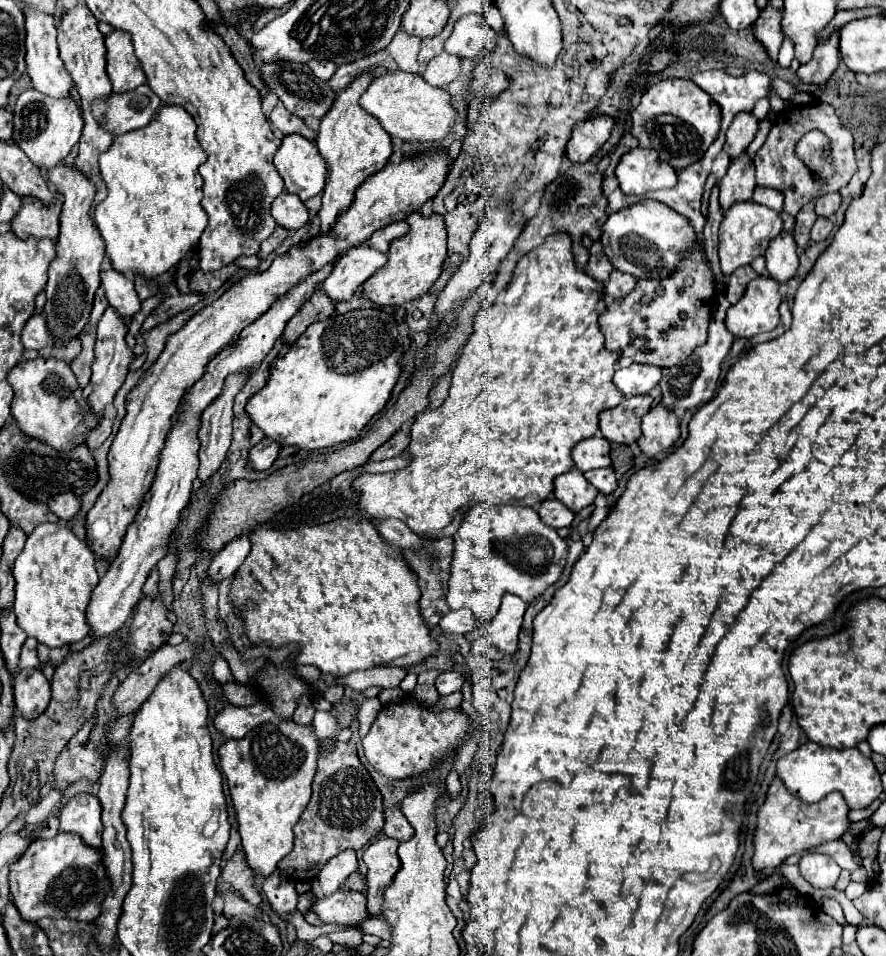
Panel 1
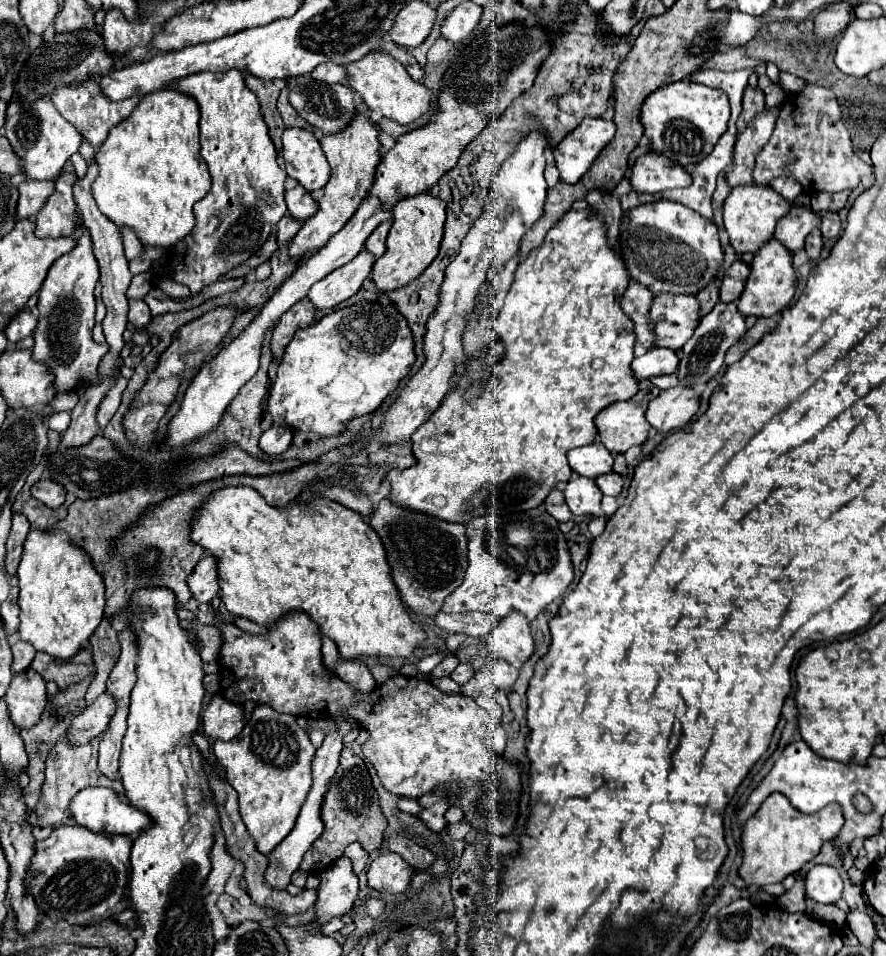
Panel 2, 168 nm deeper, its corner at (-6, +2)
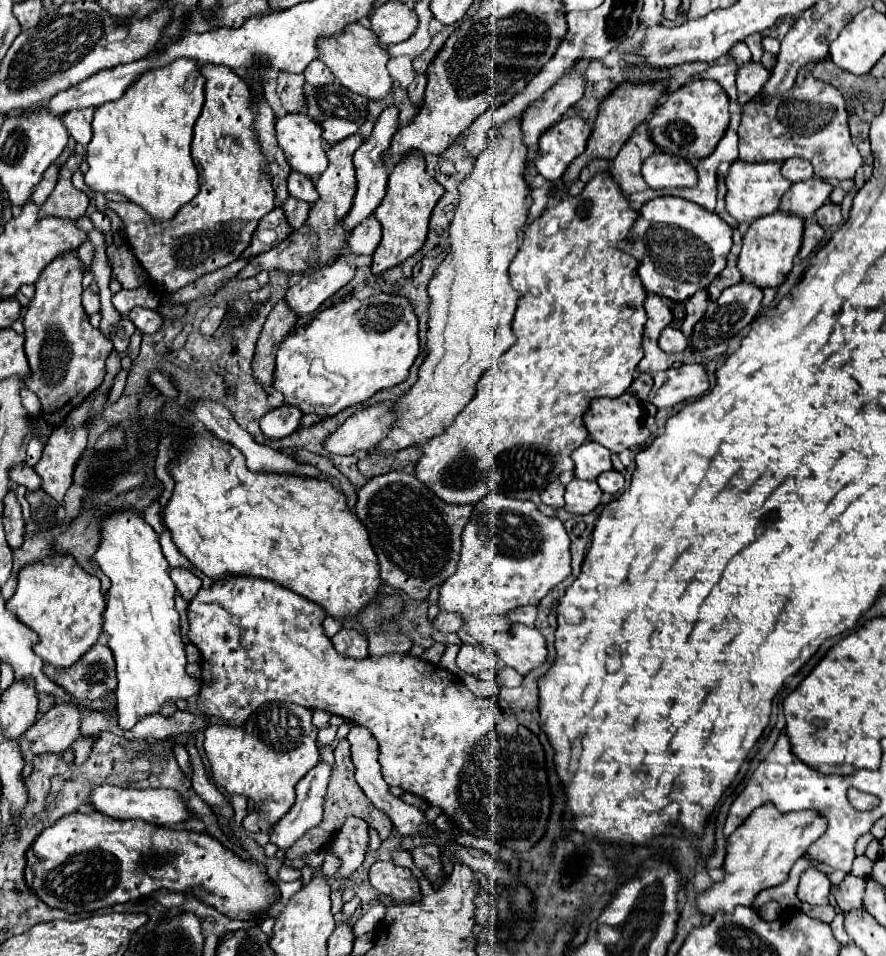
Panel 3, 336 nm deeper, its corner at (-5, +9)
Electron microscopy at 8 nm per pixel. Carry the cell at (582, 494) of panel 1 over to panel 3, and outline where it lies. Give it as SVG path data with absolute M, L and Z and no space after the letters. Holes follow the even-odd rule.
M573 477L573 481L565 487L565 511L575 515L587 515L601 503L603 491L597 481L581 481Z

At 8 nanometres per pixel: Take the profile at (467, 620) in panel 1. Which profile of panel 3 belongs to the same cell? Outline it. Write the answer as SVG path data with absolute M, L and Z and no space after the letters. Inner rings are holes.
M441 611L437 615L437 619L433 621L433 625L439 631L459 631L463 627L463 623L465 623L465 619L459 613L445 613L445 611Z

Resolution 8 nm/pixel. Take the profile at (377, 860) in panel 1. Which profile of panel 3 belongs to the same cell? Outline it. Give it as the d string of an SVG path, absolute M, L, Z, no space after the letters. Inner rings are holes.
M375 861L369 869L369 881L379 891L395 901L419 901L419 883L413 873L393 861Z

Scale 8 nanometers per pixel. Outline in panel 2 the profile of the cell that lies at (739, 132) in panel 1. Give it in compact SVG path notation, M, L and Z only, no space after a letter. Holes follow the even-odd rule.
M746 86L746 92L744 92L744 100L742 100L742 114L738 116L738 132L742 132L748 122L764 110L764 92L760 88L752 88L752 86Z

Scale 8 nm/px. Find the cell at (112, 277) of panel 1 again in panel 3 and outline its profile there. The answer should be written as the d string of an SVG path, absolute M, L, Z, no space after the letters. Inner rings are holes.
M135 307L129 311L129 319L135 323L137 329L141 329L143 333L155 333L161 323L163 323L163 317L153 311L153 309L145 309L145 307Z

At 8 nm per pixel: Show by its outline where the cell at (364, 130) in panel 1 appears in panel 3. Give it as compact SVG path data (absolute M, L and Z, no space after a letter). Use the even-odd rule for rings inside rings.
M353 135L353 137L347 137L335 145L331 145L327 149L327 157L329 157L329 167L327 171L319 177L317 181L317 193L321 195L319 201L311 207L309 211L309 217L305 221L305 225L297 231L293 231L285 241L281 241L281 245L273 247L271 251L267 253L261 253L257 257L253 257L243 271L239 271L239 275L243 279L247 277L255 277L259 271L267 269L267 271L275 271L275 269L281 269L281 271L287 271L289 275L295 275L295 273L309 273L311 269L331 261L339 249L345 245L345 233L341 229L341 219L349 213L351 209L351 203L353 203L353 197L355 197L355 189L357 189L357 181L355 181L355 165L353 165L353 153L357 151L357 147L363 143L363 137L361 135Z

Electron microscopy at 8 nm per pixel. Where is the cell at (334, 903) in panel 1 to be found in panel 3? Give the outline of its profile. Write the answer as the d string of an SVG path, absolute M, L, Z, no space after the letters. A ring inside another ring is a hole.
M347 817L347 823L335 835L327 853L335 855L341 861L339 871L337 871L337 875L341 879L349 879L355 873L355 869L363 863L363 857L367 851L367 841L369 841L367 829L369 827L365 825L365 821L361 823L361 819Z

